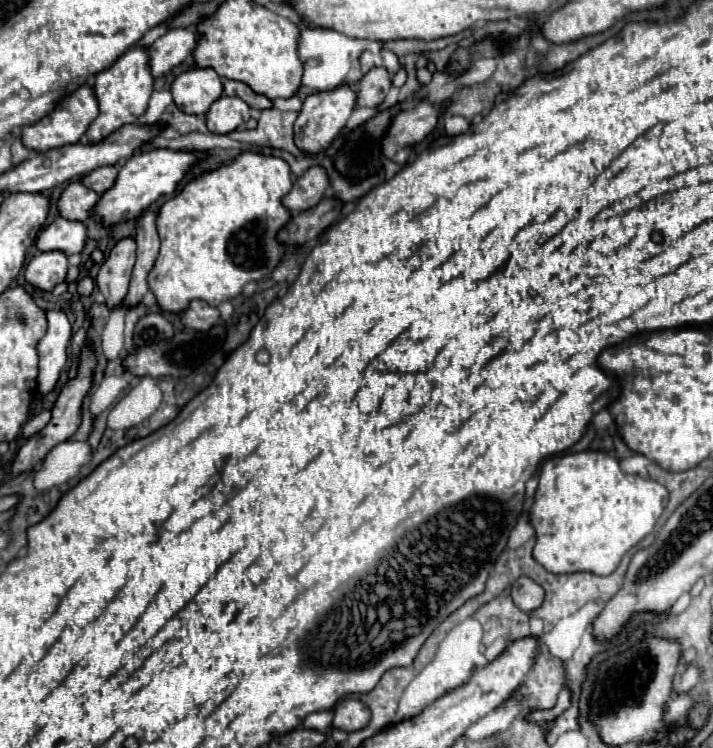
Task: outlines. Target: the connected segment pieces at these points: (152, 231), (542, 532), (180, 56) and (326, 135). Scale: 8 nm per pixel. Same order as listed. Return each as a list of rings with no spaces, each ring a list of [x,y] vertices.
[[[146,212],[146,216],[142,214],[136,222],[136,266],[132,272],[132,280],[130,280],[130,290],[128,296],[124,300],[124,306],[136,306],[142,296],[148,290],[146,278],[148,272],[154,266],[154,260],[158,256],[160,250],[160,240],[158,240],[158,232],[156,232],[156,214],[154,212]]]
[[[584,450],[576,454],[554,456],[542,466],[536,500],[530,510],[532,526],[536,530],[534,558],[554,574],[592,572],[596,576],[608,576],[620,566],[624,554],[652,532],[666,502],[668,490],[660,482],[624,472],[620,468],[620,460],[604,450]]]
[[[172,28],[166,36],[158,38],[150,48],[150,72],[154,78],[168,74],[174,66],[182,64],[188,56],[192,56],[200,34],[194,28]]]
[[[342,84],[342,86],[328,90],[328,92],[316,92],[316,94],[306,96],[300,116],[294,124],[296,146],[308,154],[318,154],[318,152],[326,150],[332,144],[332,140],[344,130],[354,108],[356,108],[356,92],[348,84]]]

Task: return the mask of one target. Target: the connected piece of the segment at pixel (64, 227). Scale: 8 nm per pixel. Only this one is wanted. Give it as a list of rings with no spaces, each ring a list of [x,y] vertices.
[[[60,216],[40,232],[36,246],[42,252],[62,250],[66,254],[76,254],[82,252],[82,248],[86,246],[86,238],[88,238],[88,226],[84,222],[64,220]]]

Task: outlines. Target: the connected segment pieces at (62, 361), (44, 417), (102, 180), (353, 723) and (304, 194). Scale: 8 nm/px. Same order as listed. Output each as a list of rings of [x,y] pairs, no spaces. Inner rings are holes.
[[[48,311],[48,328],[44,336],[38,340],[38,356],[40,356],[40,374],[38,374],[38,392],[50,392],[62,368],[66,366],[66,336],[68,342],[72,338],[72,327],[64,311]]]
[[[42,410],[42,412],[34,414],[34,416],[24,424],[24,428],[22,428],[24,438],[30,438],[30,436],[34,436],[36,432],[40,432],[40,430],[48,424],[48,420],[50,420],[50,410]]]
[[[102,166],[102,168],[92,170],[82,182],[84,182],[88,188],[96,190],[98,194],[104,194],[106,190],[110,190],[110,188],[114,186],[116,178],[118,178],[118,168],[116,168],[116,166]]]
[[[356,698],[340,700],[334,706],[334,722],[332,722],[334,728],[356,732],[362,730],[368,724],[368,720],[370,720],[370,708]]]
[[[312,166],[294,182],[292,190],[282,198],[282,202],[292,212],[308,210],[322,200],[328,184],[330,184],[328,172],[322,166]]]

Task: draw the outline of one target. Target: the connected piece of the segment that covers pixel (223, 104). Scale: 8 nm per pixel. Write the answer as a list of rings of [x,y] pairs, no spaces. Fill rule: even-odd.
[[[220,96],[206,112],[206,126],[214,134],[230,134],[250,120],[250,106],[240,98]]]

